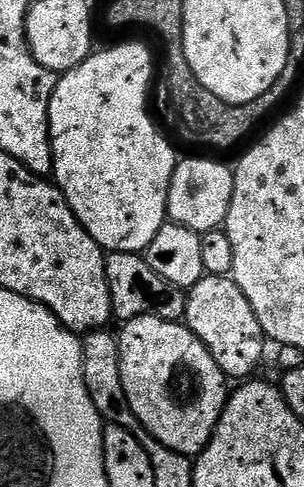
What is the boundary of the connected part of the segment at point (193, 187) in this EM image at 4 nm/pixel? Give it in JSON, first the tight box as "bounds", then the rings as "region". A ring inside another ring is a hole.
{"bounds":[168,158,236,235],"region":[[[188,158],[177,161],[176,171],[168,193],[168,216],[180,226],[190,228],[201,235],[219,230],[230,212],[230,200],[234,196],[236,176],[231,165],[211,162],[208,158]]]}

